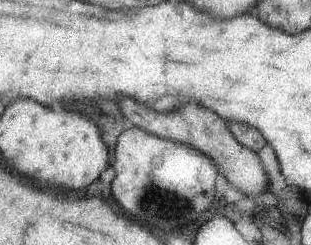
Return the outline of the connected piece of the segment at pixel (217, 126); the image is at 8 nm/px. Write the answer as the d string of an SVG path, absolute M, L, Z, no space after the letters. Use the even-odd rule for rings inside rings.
M122 97L116 103L121 114L135 126L166 140L193 146L212 157L217 162L220 172L224 172L230 183L245 195L251 197L254 193L269 191L268 175L258 153L239 143L232 134L229 121L218 113L196 102L184 104L183 107L176 108L174 112L155 111L130 97Z

